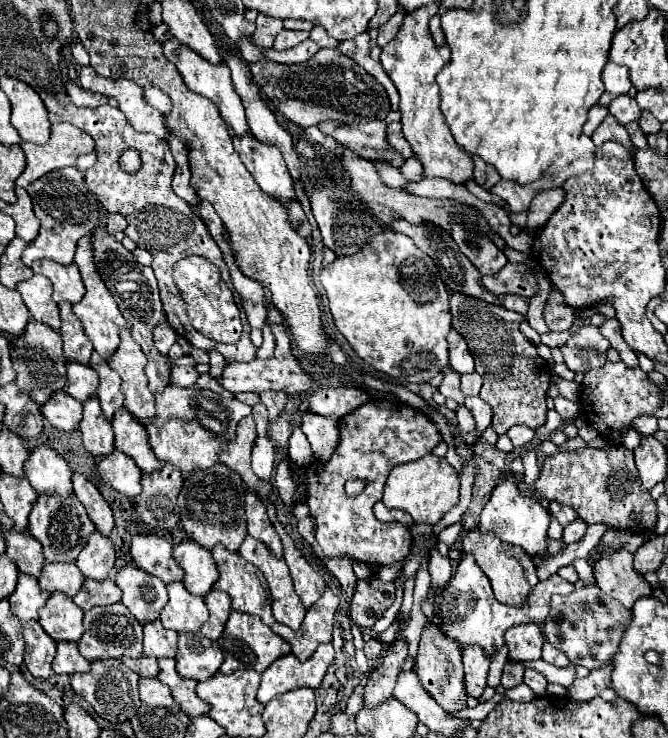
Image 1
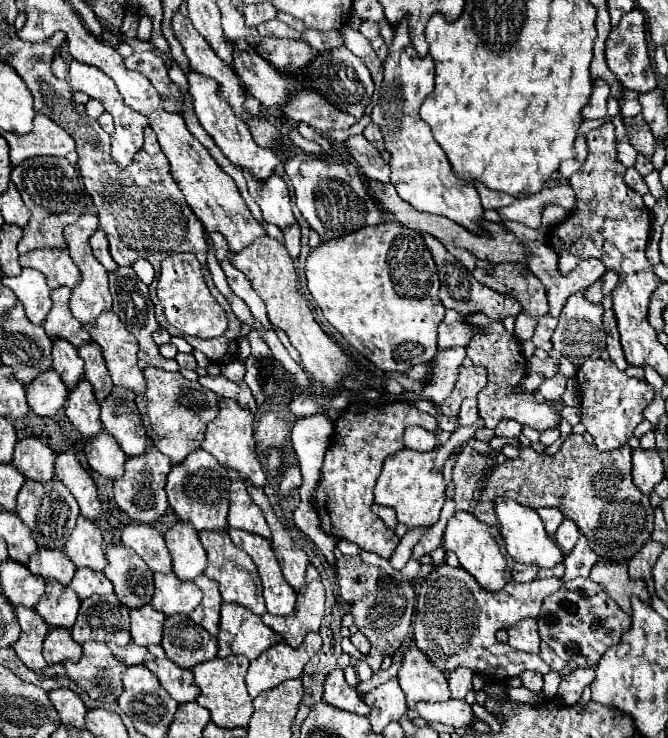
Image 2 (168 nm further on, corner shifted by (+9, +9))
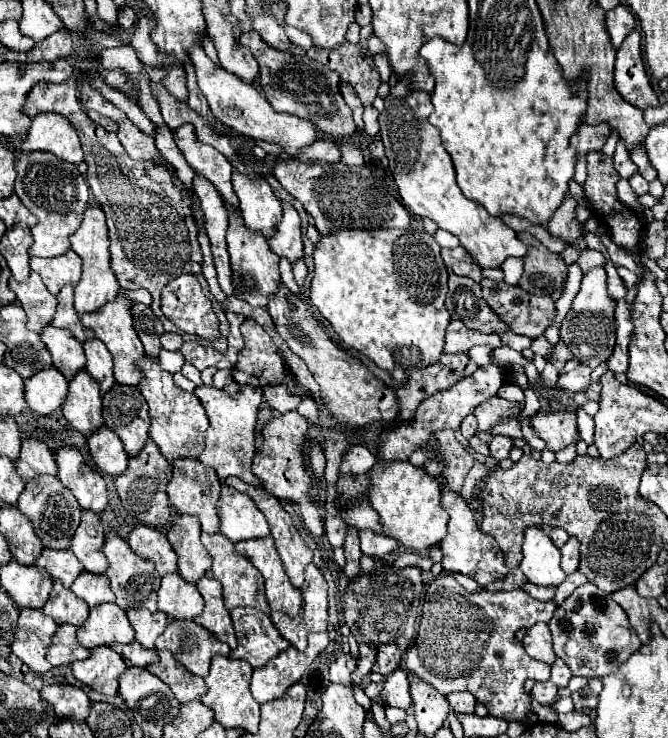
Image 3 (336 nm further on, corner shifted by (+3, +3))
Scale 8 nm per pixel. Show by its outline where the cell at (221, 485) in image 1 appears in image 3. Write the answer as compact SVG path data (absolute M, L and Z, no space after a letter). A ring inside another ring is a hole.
M176 459L172 463L172 479L168 483L168 497L170 497L170 503L180 513L198 517L202 523L202 531L216 533L220 529L218 509L216 509L216 501L220 497L220 481L214 469L206 469L204 465L198 465L196 459Z

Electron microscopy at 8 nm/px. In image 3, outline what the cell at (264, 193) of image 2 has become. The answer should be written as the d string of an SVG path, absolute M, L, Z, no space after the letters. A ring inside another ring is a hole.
M284 205L282 223L278 225L278 233L270 237L268 245L278 257L286 257L290 263L296 263L304 257L300 239L300 217L292 205Z

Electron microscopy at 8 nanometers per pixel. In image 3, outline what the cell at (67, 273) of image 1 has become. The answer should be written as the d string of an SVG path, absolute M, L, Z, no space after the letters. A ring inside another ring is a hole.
M72 249L60 257L52 257L52 259L32 257L30 267L32 267L32 271L36 271L42 277L44 285L48 287L48 291L52 295L58 295L58 291L66 283L76 285L80 281L80 273L82 273L82 261Z

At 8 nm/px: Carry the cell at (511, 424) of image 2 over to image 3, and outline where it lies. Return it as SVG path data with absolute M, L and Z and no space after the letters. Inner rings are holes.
M494 437L488 447L490 447L490 455L500 461L500 459L508 457L508 451L512 449L512 439L510 437Z

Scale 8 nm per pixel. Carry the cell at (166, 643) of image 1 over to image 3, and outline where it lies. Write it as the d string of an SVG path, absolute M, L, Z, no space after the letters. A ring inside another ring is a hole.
M128 609L126 613L130 619L130 625L136 631L136 641L140 645L146 645L146 649L152 649L156 637L160 633L164 633L164 629L166 629L166 623L168 623L166 613L162 613L162 611L150 613L146 609Z

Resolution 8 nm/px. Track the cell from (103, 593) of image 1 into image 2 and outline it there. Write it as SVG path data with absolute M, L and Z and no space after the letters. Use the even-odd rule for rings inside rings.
M78 569L70 587L76 591L80 599L88 599L92 595L108 595L112 593L112 583L104 573L92 569Z

